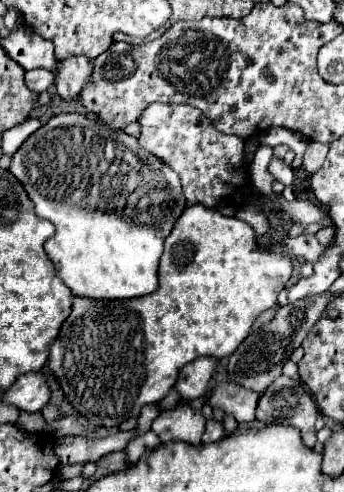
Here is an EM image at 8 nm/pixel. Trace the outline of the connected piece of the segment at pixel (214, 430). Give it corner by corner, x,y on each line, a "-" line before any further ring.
208,420
206,422
206,430
204,430
204,436
202,436
202,442
218,442
222,440
226,434
224,434
224,428
220,422
216,420

